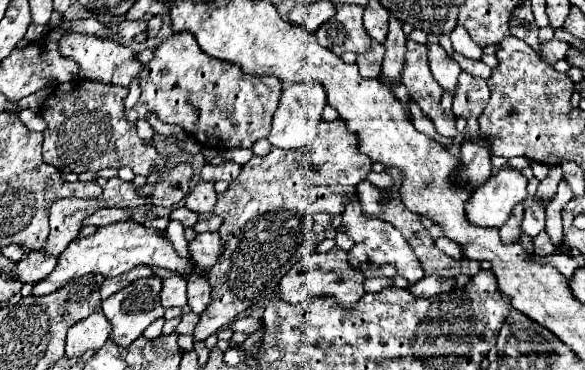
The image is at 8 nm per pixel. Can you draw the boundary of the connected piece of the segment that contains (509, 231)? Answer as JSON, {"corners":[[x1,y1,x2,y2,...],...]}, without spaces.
{"corners":[[520,203,520,205,516,205,512,209,512,215,510,215,508,223,504,223,504,227,500,227,500,237,502,237,504,243,510,243,510,241,514,241,514,239,518,239,522,235,522,227,520,227,522,215,524,215,524,207]]}

